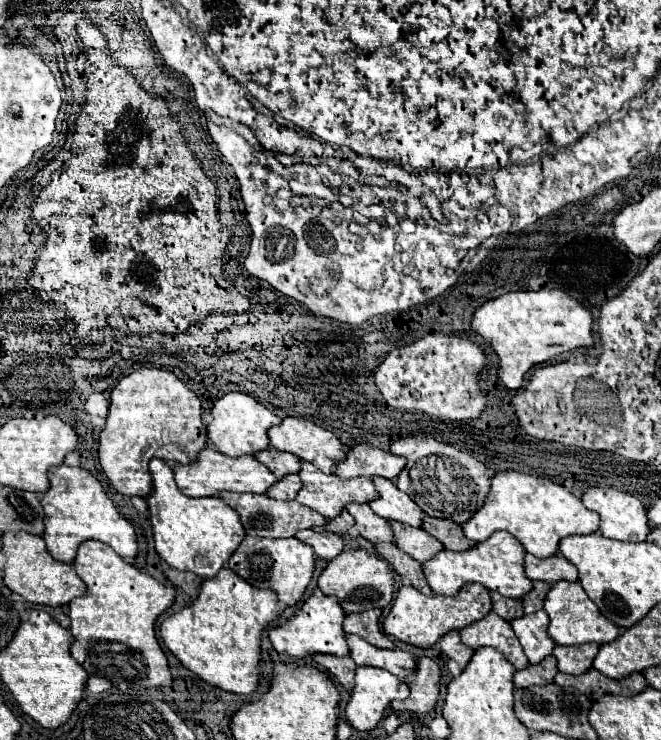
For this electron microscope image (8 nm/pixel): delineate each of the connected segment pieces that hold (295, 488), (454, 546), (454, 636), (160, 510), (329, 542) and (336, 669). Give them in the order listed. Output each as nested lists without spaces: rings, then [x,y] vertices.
[[[290,474],[286,478],[282,478],[280,482],[276,482],[268,492],[266,496],[270,498],[276,498],[276,500],[296,500],[296,494],[300,492],[302,488],[302,480],[298,474]]]
[[[426,516],[424,530],[428,534],[432,534],[434,538],[438,538],[446,546],[446,550],[452,550],[452,552],[464,552],[464,550],[476,546],[476,542],[466,538],[462,528],[458,524],[454,524],[452,520],[442,520],[442,518]]]
[[[454,630],[454,632],[448,632],[442,640],[440,640],[440,650],[448,656],[448,658],[452,658],[452,660],[456,660],[462,668],[470,662],[470,658],[472,658],[472,654],[474,654],[474,650],[470,648],[470,646],[466,646],[466,644],[462,644],[462,640],[460,640],[460,634]]]
[[[154,458],[150,462],[150,472],[154,478],[154,488],[146,500],[150,506],[156,552],[176,570],[190,570],[202,578],[214,578],[246,536],[238,512],[226,506],[222,498],[184,496],[174,482],[172,468],[164,460]]]
[[[300,530],[296,538],[314,548],[316,556],[330,562],[332,558],[340,556],[344,550],[344,538],[332,532],[314,532],[314,530]]]
[[[316,654],[314,662],[324,666],[348,692],[352,692],[354,688],[354,672],[356,672],[356,664],[352,658],[338,658],[338,656],[328,656],[328,654]]]

